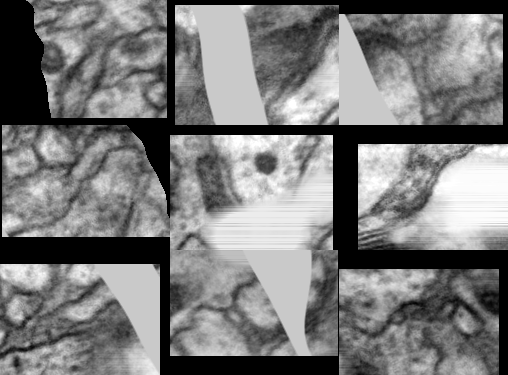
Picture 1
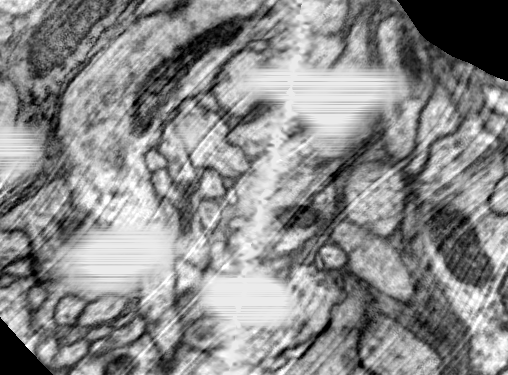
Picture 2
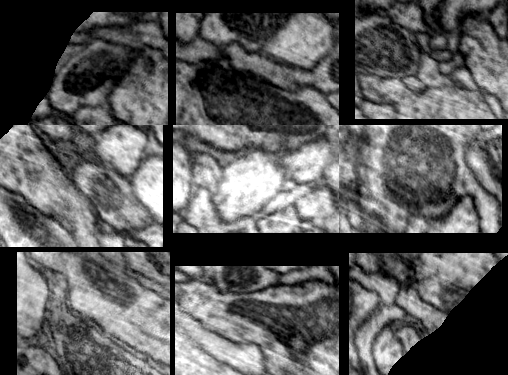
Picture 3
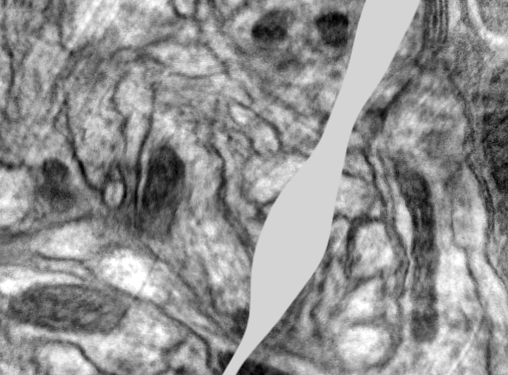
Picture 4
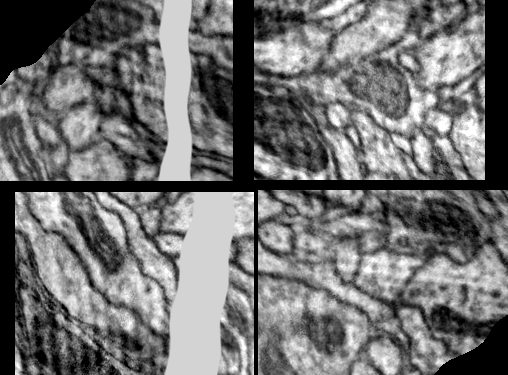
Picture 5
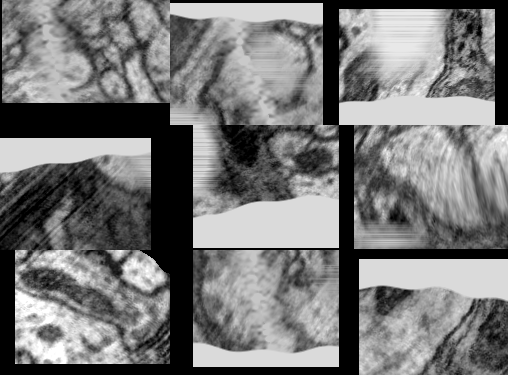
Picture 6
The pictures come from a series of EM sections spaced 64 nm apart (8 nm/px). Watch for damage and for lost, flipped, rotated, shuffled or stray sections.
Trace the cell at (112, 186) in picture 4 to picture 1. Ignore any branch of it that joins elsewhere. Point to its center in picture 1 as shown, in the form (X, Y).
(469, 325)

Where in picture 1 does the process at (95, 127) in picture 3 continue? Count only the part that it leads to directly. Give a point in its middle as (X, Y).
(53, 148)

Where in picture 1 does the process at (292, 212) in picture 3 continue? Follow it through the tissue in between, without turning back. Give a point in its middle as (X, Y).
(21, 307)

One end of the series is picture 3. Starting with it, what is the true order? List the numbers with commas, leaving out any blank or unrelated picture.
3, 5, 4, 2, 6, 1

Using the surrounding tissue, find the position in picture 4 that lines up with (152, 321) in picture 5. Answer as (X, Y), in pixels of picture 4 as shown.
(414, 125)

